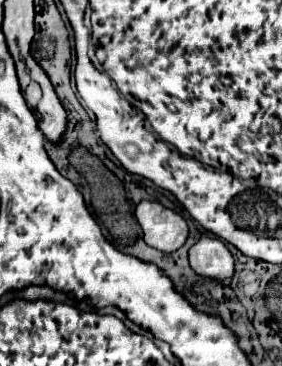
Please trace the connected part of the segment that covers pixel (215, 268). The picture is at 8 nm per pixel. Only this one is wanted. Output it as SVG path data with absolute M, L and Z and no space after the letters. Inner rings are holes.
M209 235L200 237L190 248L189 265L199 277L225 285L231 283L235 271L235 259L227 245L220 238Z

